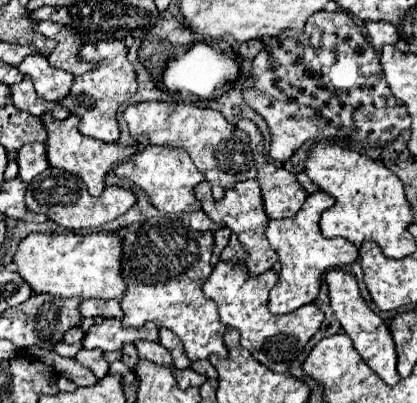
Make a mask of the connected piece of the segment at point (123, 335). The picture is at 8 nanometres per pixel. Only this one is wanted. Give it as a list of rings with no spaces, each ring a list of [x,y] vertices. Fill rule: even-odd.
[[[108,318],[100,326],[92,326],[84,338],[84,348],[102,348],[104,352],[120,352],[124,344],[136,340],[158,342],[158,326],[146,324],[144,328],[124,328],[120,320]]]

